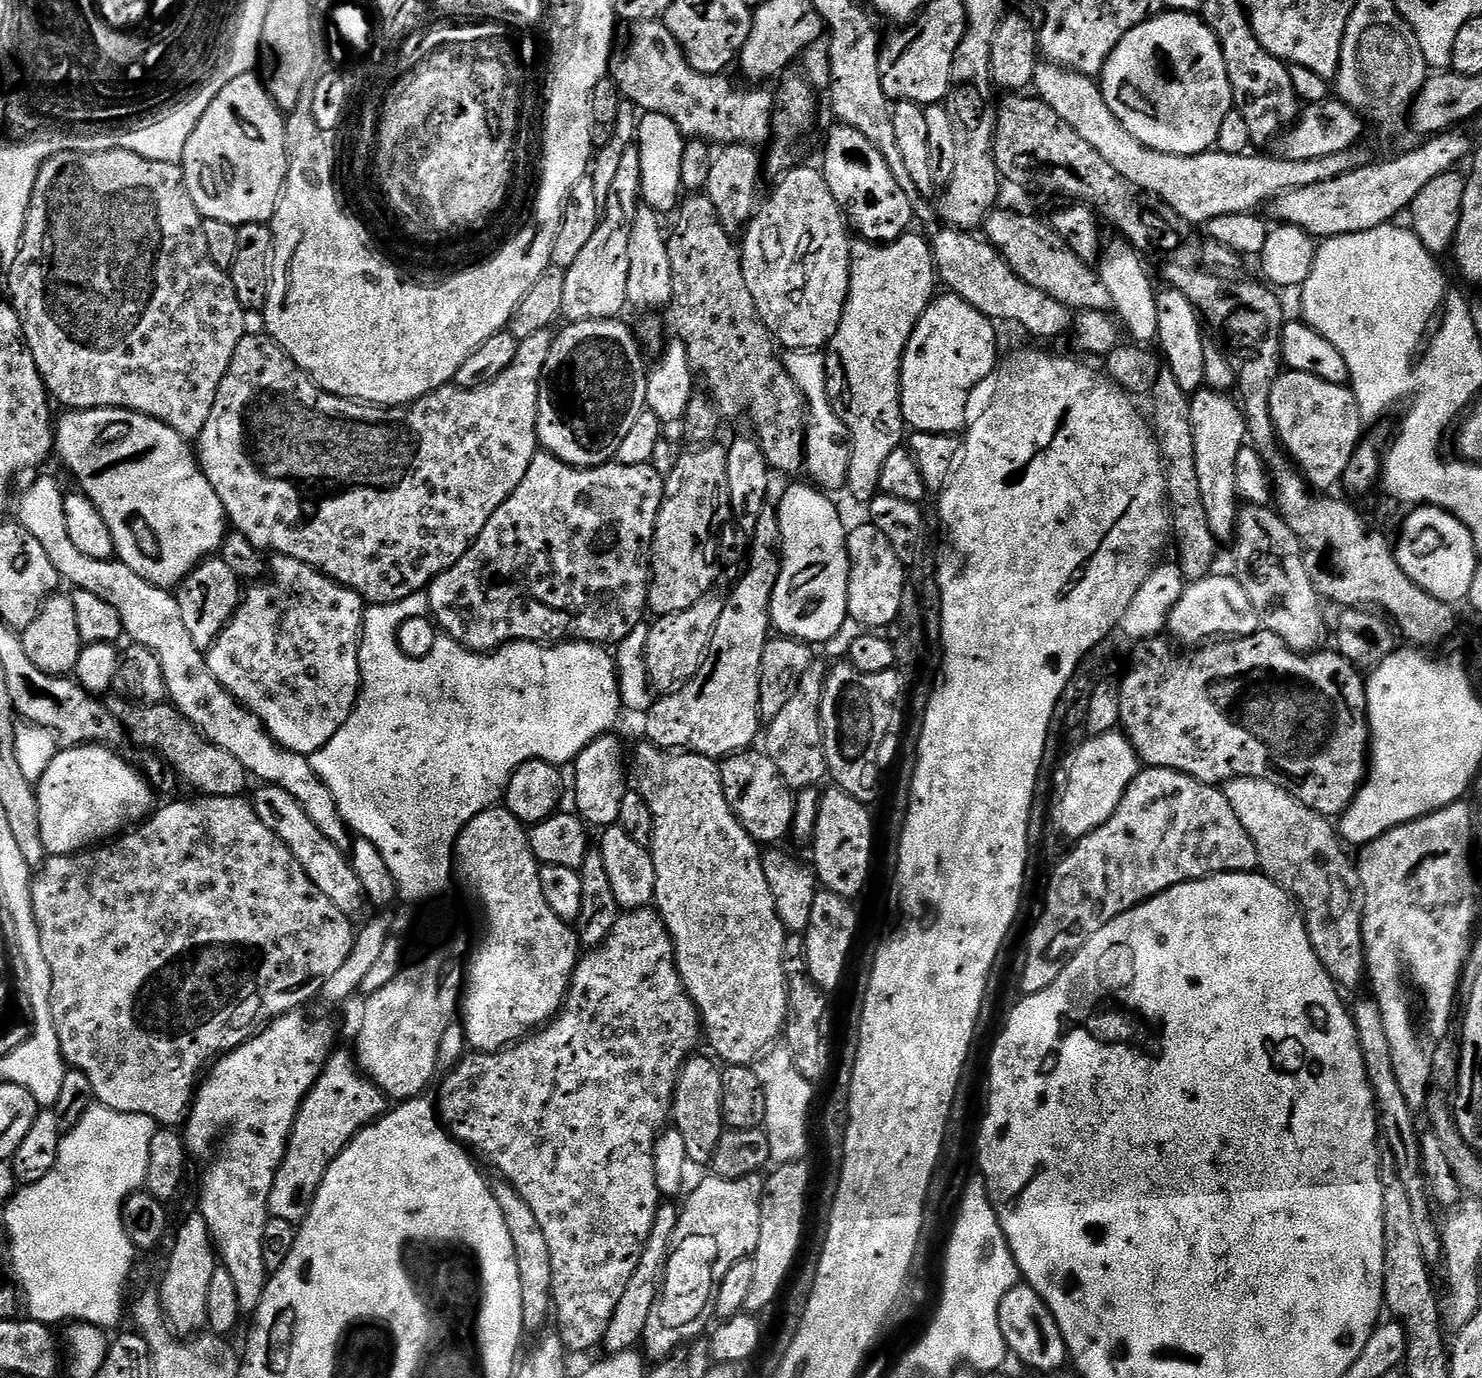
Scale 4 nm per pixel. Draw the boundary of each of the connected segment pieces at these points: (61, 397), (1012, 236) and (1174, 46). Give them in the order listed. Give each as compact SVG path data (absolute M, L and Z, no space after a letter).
M128 146L108 148L105 152L104 150L105 148L92 151L90 154L84 154L80 150L62 150L41 166L28 203L20 253L16 261L10 265L10 303L20 315L20 325L24 327L24 343L32 351L32 357L38 366L40 377L44 379L49 397L57 405L65 404L63 407L68 410L125 408L131 412L140 412L144 416L163 420L178 435L192 442L202 434L202 426L206 426L206 418L210 418L210 410L214 410L218 386L222 386L222 378L226 378L230 358L234 358L234 350L238 350L238 342L242 342L246 334L246 310L242 302L238 302L238 294L232 285L231 275L208 257L204 233L205 219L200 215L198 206L194 206L194 198L190 198L190 190L184 181L183 167L180 164L142 158L142 154L134 154Z
M997 207L984 219L983 235L1003 256L1022 282L1045 291L1051 298L1064 303L1071 310L1108 312L1112 308L1110 290L1102 282L1099 271L1087 264L1072 247L1053 230L1051 223L1027 216L1024 212L1007 212Z
M1165 10L1131 28L1104 63L1098 83L1106 98L1106 106L1110 106L1118 122L1122 122L1138 142L1166 154L1193 156L1209 151L1215 145L1222 118L1234 108L1224 50L1216 33L1199 15L1191 12Z

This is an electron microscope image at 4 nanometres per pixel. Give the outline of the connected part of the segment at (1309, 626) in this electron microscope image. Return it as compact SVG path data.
M1245 505L1237 513L1236 569L1242 590L1250 594L1250 602L1258 614L1261 625L1267 631L1278 634L1280 638L1295 652L1315 652L1324 640L1324 612L1320 609L1322 598L1314 590L1310 582L1310 574L1306 574L1304 550L1296 534L1290 530L1279 513L1267 505Z

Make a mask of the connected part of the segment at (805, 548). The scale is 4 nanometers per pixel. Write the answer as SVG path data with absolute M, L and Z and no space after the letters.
M808 484L790 485L778 503L779 551L782 555L777 584L773 586L771 627L779 635L823 646L849 618L849 529L844 528L844 520L835 502L828 497L831 495Z

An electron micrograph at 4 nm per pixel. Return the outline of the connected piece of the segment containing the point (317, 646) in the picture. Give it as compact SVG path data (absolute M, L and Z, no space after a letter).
M273 555L270 560L270 575L253 583L249 588L252 589L249 592L247 589L243 593L240 608L232 616L232 621L220 631L220 637L206 650L210 674L214 674L218 682L222 682L225 690L239 704L249 708L264 723L265 728L280 747L288 752L297 752L299 756L310 758L315 752L322 750L322 746L326 746L326 742L330 742L330 738L334 738L334 734L338 734L342 726L346 726L350 714L356 709L356 700L360 697L360 635L364 629L366 601L354 589L342 586L337 580L331 580L326 574L322 574L316 568L311 568L306 562L298 562L289 556Z

